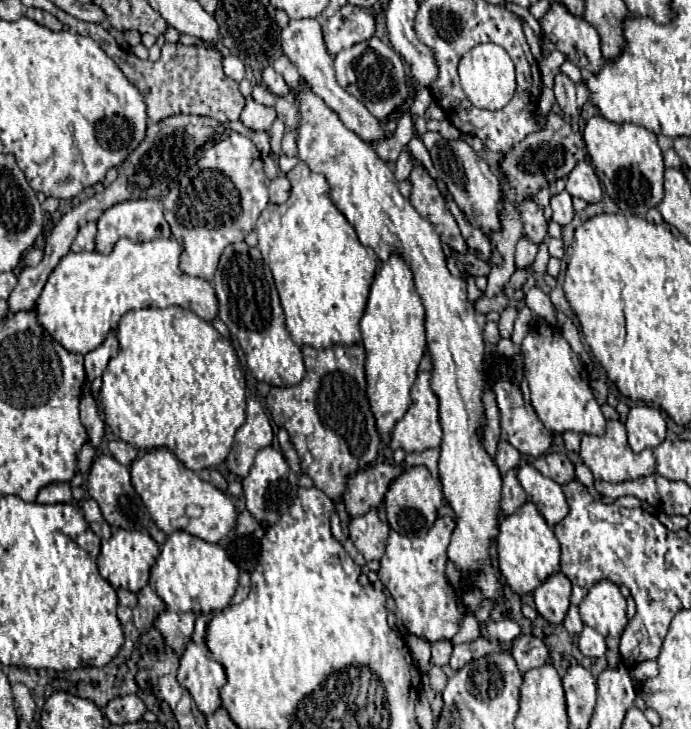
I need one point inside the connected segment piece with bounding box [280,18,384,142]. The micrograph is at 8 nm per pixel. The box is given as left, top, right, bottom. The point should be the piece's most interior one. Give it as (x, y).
(301, 40)

